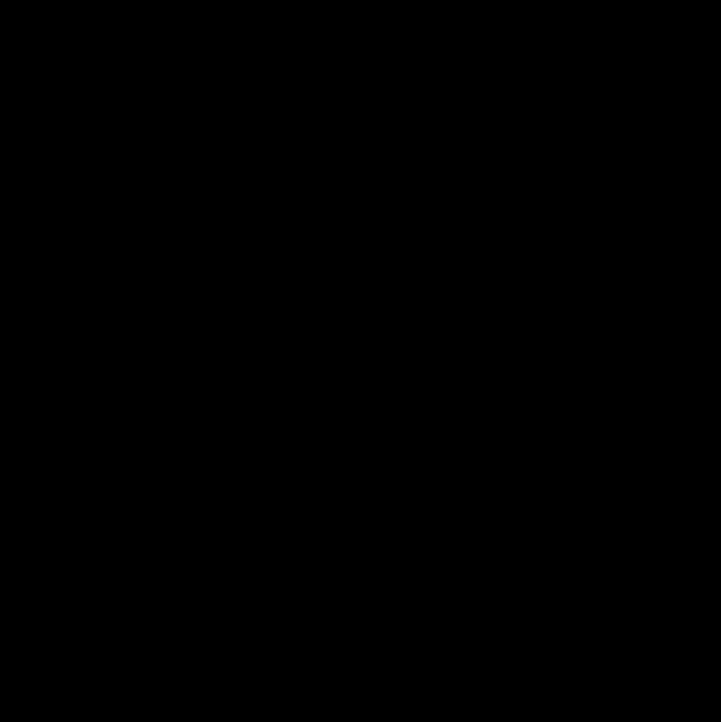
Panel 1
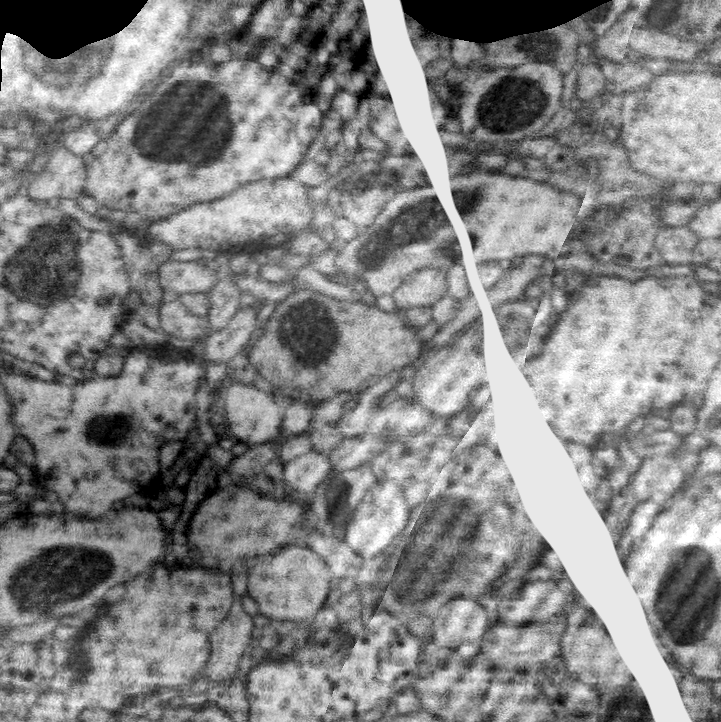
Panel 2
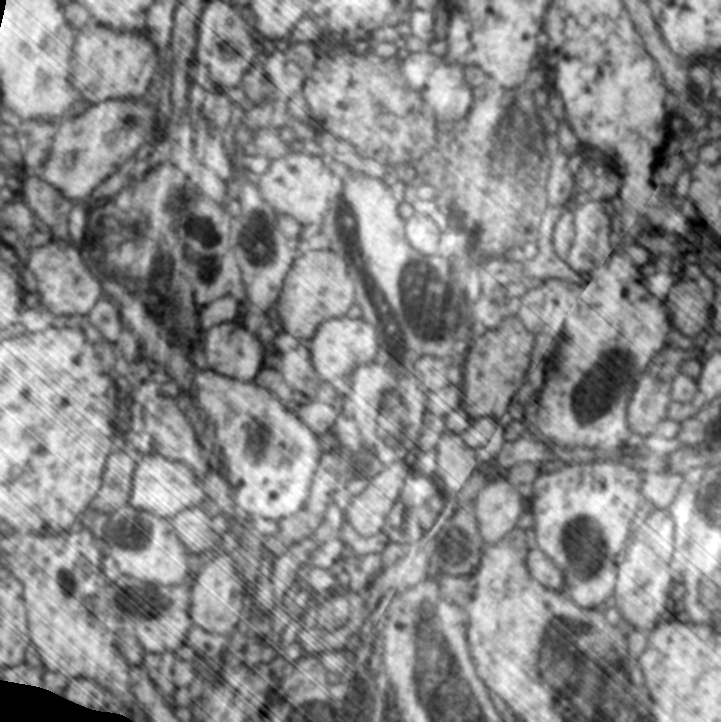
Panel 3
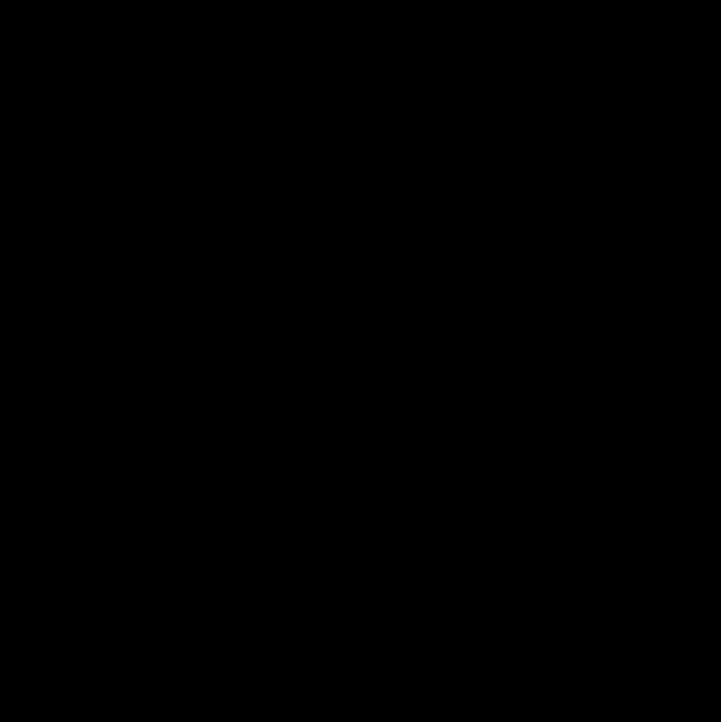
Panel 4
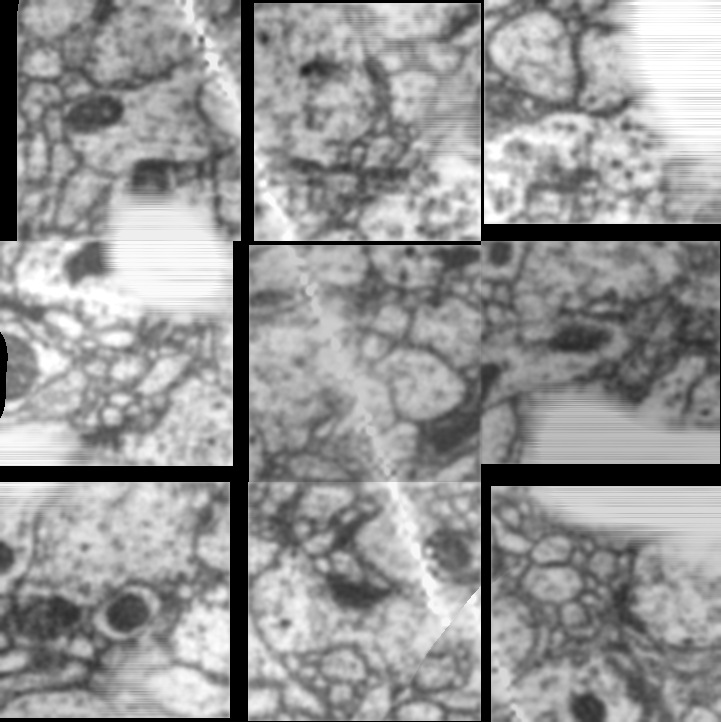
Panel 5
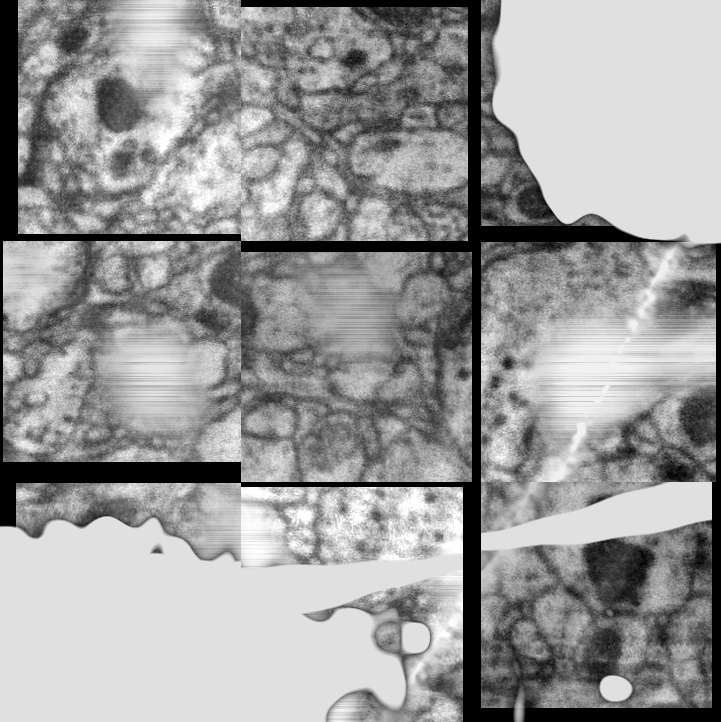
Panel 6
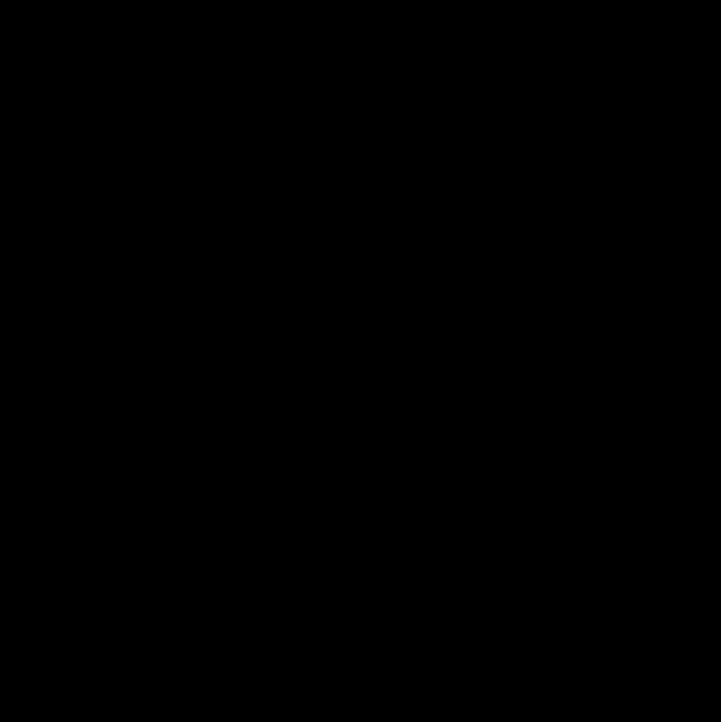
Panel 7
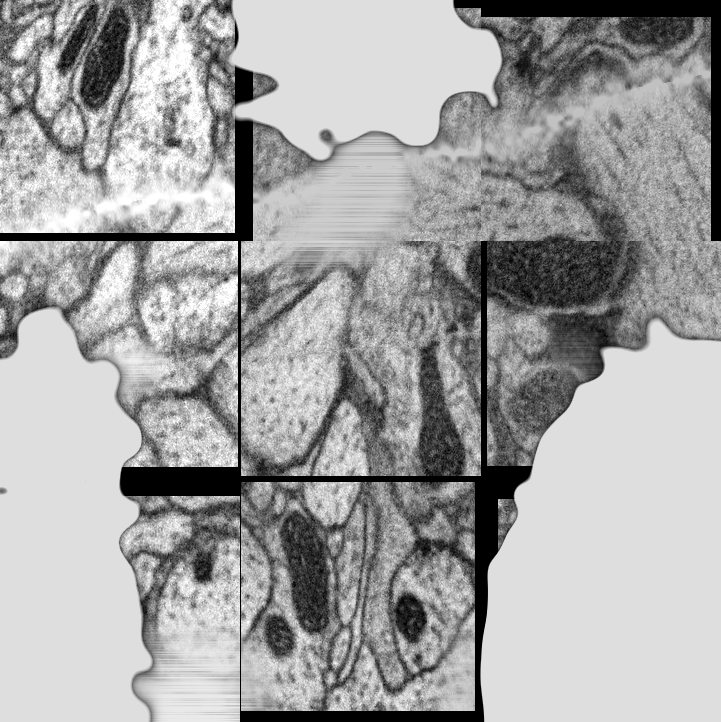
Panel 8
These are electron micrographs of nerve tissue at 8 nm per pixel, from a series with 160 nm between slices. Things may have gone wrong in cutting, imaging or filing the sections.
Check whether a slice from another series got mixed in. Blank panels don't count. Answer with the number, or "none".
8

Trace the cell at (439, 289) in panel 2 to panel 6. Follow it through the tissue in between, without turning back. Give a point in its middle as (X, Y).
(323, 212)

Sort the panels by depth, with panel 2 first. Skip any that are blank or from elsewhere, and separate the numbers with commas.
2, 6, 5, 3

